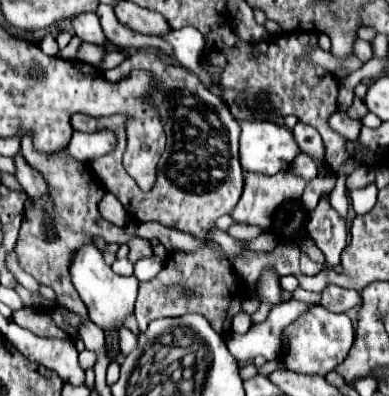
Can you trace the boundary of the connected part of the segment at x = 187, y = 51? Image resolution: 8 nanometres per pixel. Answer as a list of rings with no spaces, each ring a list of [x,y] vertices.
[[[181,28],[181,30],[175,30],[169,36],[165,36],[165,40],[173,44],[177,62],[181,62],[181,66],[191,70],[205,84],[205,88],[213,90],[213,86],[215,86],[213,76],[209,72],[201,70],[201,66],[199,66],[199,54],[205,48],[205,36],[197,28]]]

